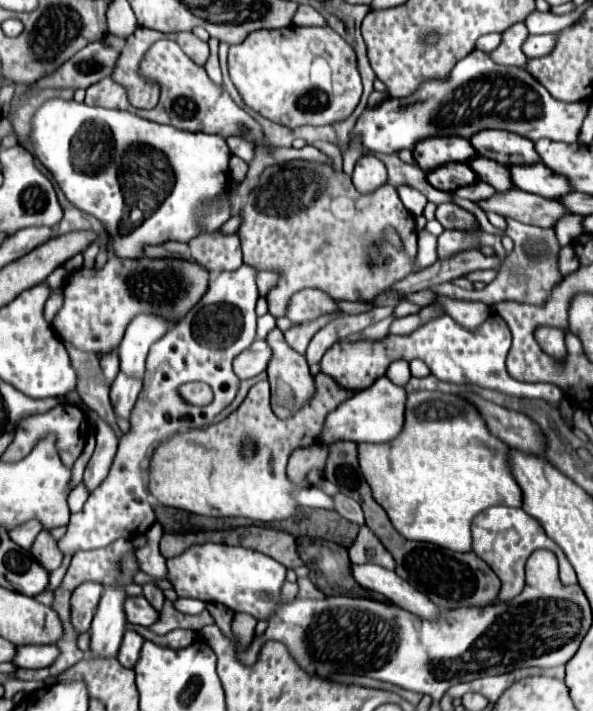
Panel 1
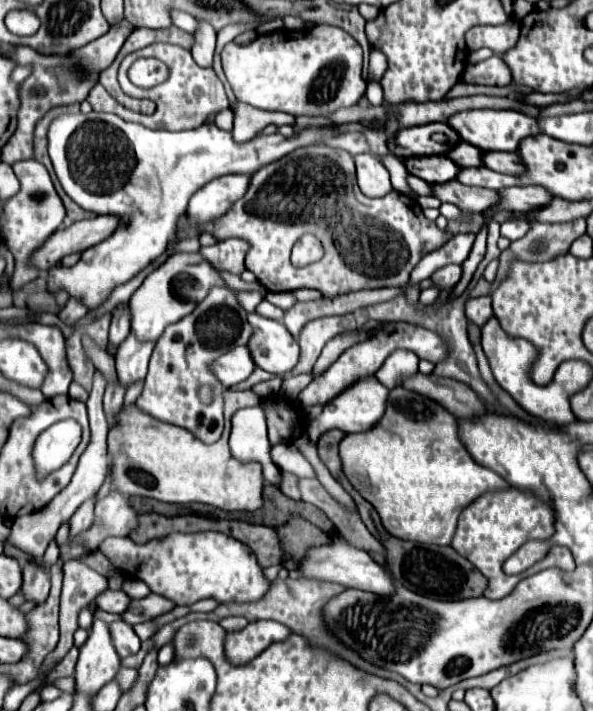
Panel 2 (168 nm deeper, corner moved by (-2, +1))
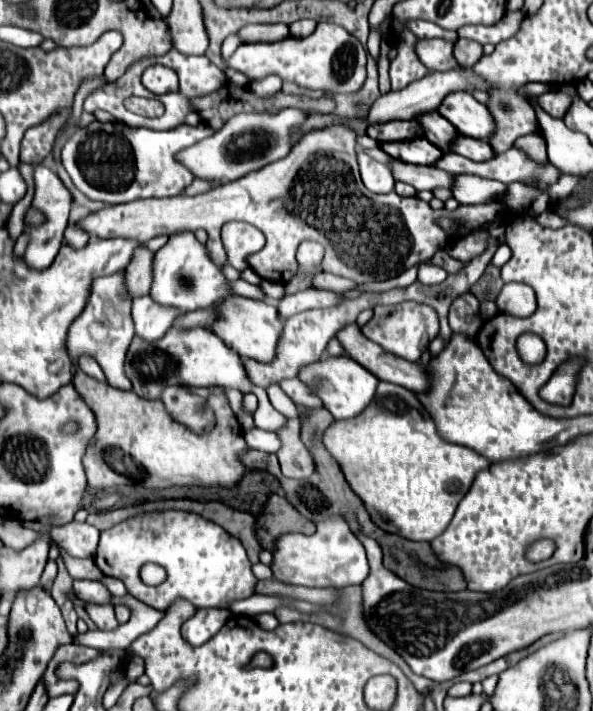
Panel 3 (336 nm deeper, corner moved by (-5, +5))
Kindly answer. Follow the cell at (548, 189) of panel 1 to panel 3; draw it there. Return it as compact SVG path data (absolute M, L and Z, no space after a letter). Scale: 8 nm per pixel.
M459 135L459 141L455 141L455 149L451 149L451 151L467 157L471 161L487 161L495 155L487 141L479 141L473 137L463 137L463 135Z

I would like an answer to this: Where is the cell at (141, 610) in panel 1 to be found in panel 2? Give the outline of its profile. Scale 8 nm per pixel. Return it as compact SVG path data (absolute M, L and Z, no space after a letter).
M104 591L100 593L100 597L96 599L96 605L102 609L102 611L108 611L108 613L124 613L130 605L130 597L124 593L124 591Z

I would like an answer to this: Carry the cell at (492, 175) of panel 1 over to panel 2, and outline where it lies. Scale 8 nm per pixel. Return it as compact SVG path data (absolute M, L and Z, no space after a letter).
M466 141L458 143L458 145L452 147L452 151L448 153L448 157L450 157L458 167L484 167L482 155L484 155L482 149L476 149L474 145L468 145Z

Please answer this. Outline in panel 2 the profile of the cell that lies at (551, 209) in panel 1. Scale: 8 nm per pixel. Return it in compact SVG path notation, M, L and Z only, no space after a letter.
M460 181L444 183L444 185L434 185L434 197L440 201L448 201L458 205L464 211L472 213L484 213L500 203L498 191L492 189L478 189L478 187L466 187Z

